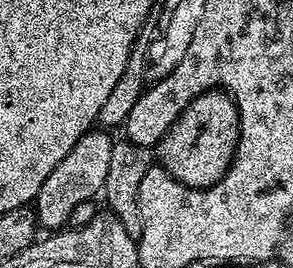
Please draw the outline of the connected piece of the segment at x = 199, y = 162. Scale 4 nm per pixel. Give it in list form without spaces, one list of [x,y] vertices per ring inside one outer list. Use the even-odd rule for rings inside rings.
[[[221,89],[201,93],[188,104],[155,146],[158,164],[176,181],[195,189],[207,189],[229,170],[240,137],[237,105]]]

